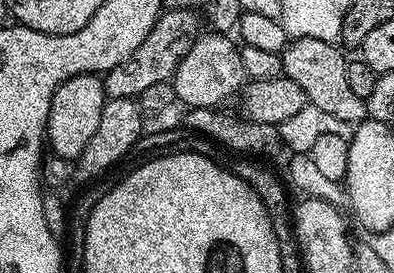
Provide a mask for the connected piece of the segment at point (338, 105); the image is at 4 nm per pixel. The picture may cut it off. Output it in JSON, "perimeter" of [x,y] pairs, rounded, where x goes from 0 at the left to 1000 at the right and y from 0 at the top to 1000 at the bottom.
{"perimeter":[[[799,136],[746,139],[711,190],[713,256],[721,286],[749,297],[769,326],[777,366],[794,377],[825,421],[858,436],[865,451],[904,458],[929,432],[929,366],[901,355],[901,337],[881,300],[881,216],[865,205],[868,176],[855,158],[810,150]]]}

